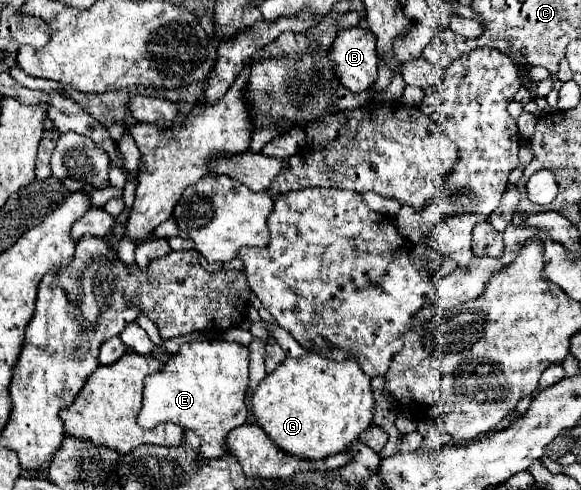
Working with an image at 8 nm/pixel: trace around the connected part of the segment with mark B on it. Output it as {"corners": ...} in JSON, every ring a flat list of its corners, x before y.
{"corners":[[352,27,338,33,330,47,332,69,352,93,370,89,378,77,376,37,368,27]]}

